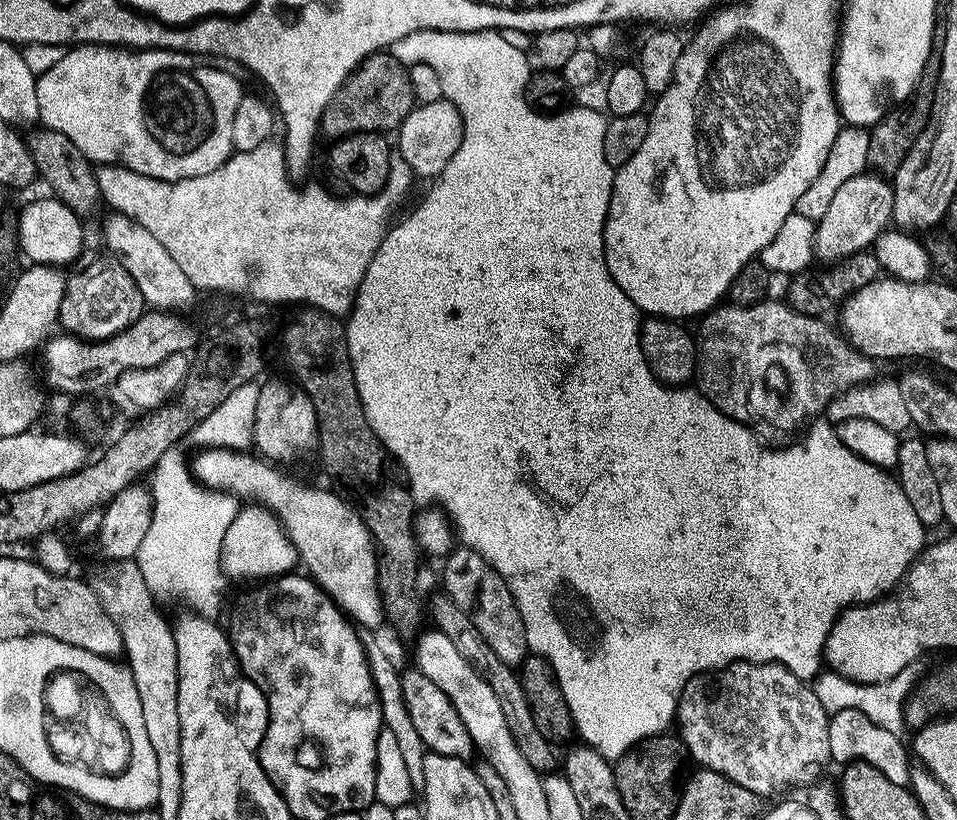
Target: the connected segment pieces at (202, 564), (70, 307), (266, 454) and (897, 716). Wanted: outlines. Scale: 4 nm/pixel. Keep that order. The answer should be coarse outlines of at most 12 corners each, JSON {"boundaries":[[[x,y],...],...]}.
{"boundaries":[[[178,452],[150,486],[136,563],[159,595],[217,619],[240,502]],[[93,247],[56,313],[61,337],[118,338],[144,316],[134,278]],[[293,383],[261,386],[253,445],[285,466],[320,445],[313,400]],[[911,664],[885,683],[824,672],[812,687],[830,716],[858,709],[901,735],[923,677]]]}

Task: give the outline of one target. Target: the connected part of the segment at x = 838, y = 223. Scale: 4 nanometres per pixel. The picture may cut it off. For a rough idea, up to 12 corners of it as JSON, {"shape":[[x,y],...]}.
{"shape":[[879,174],[850,178],[816,225],[815,259],[869,251],[893,223]]}

